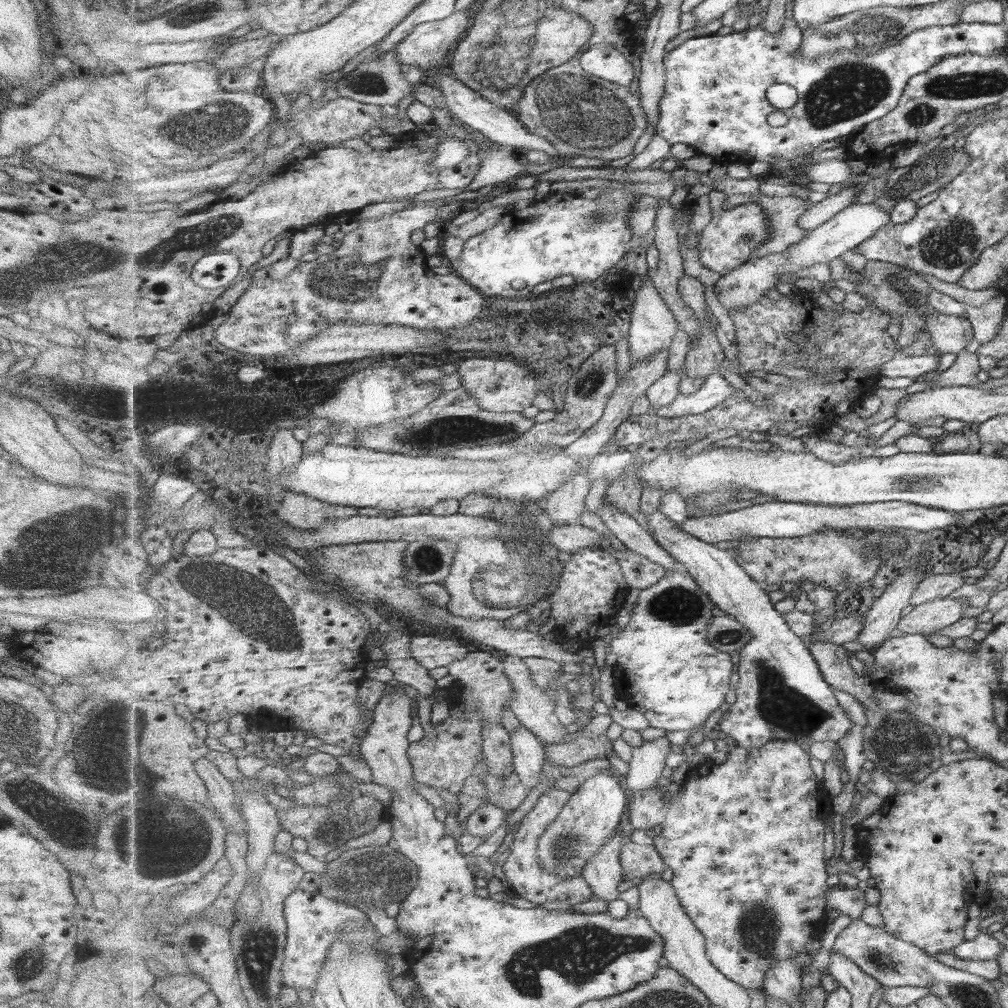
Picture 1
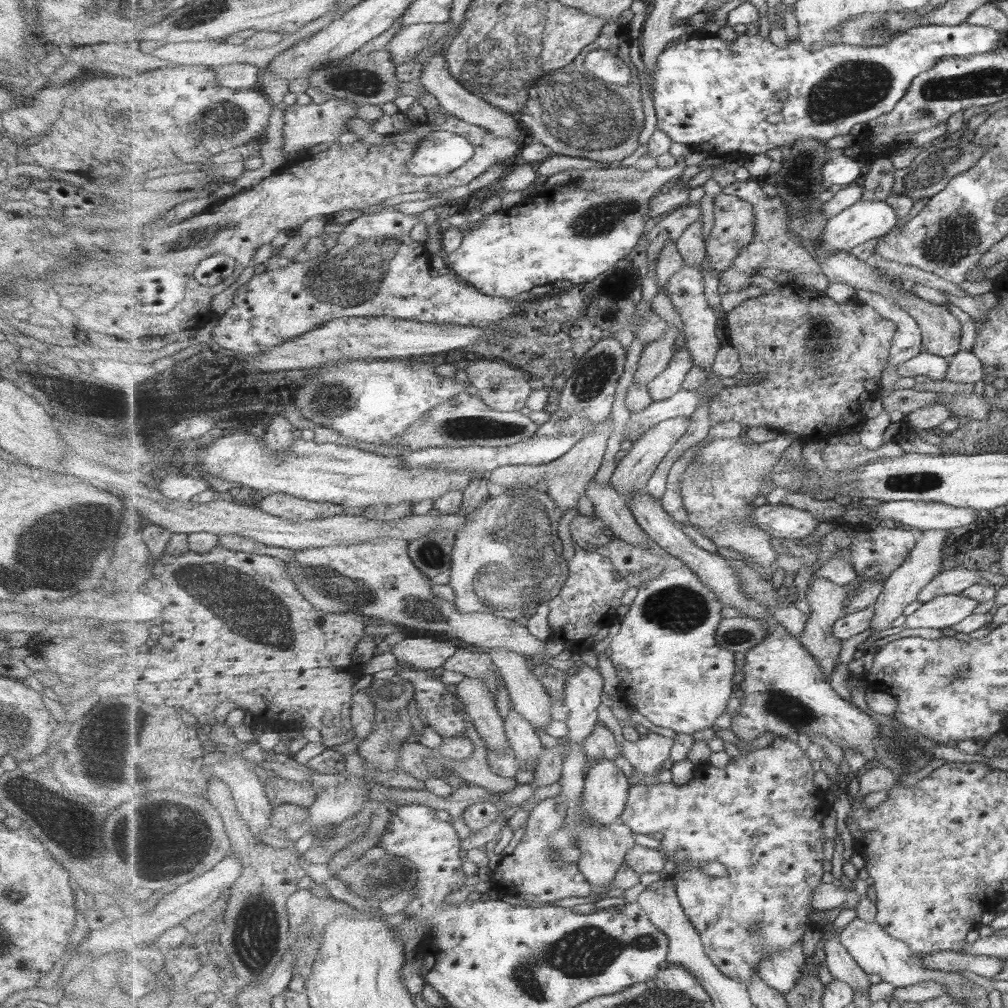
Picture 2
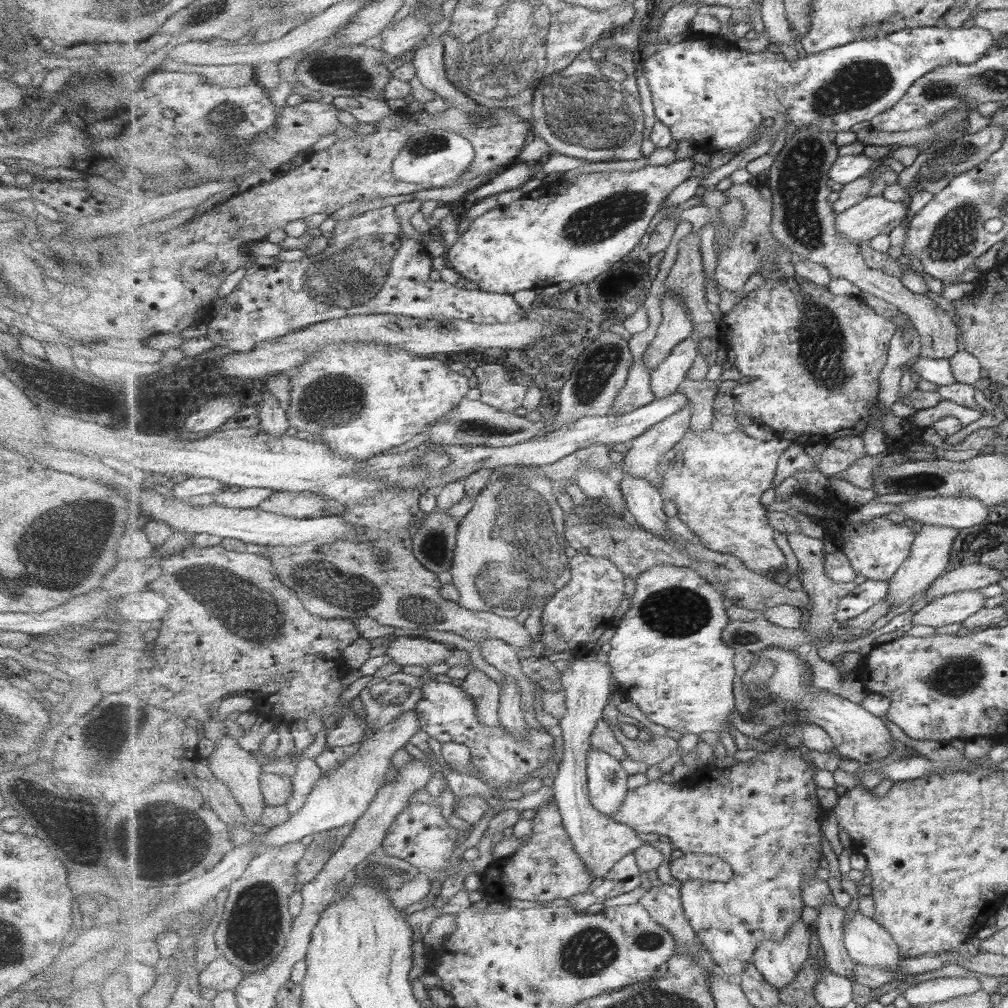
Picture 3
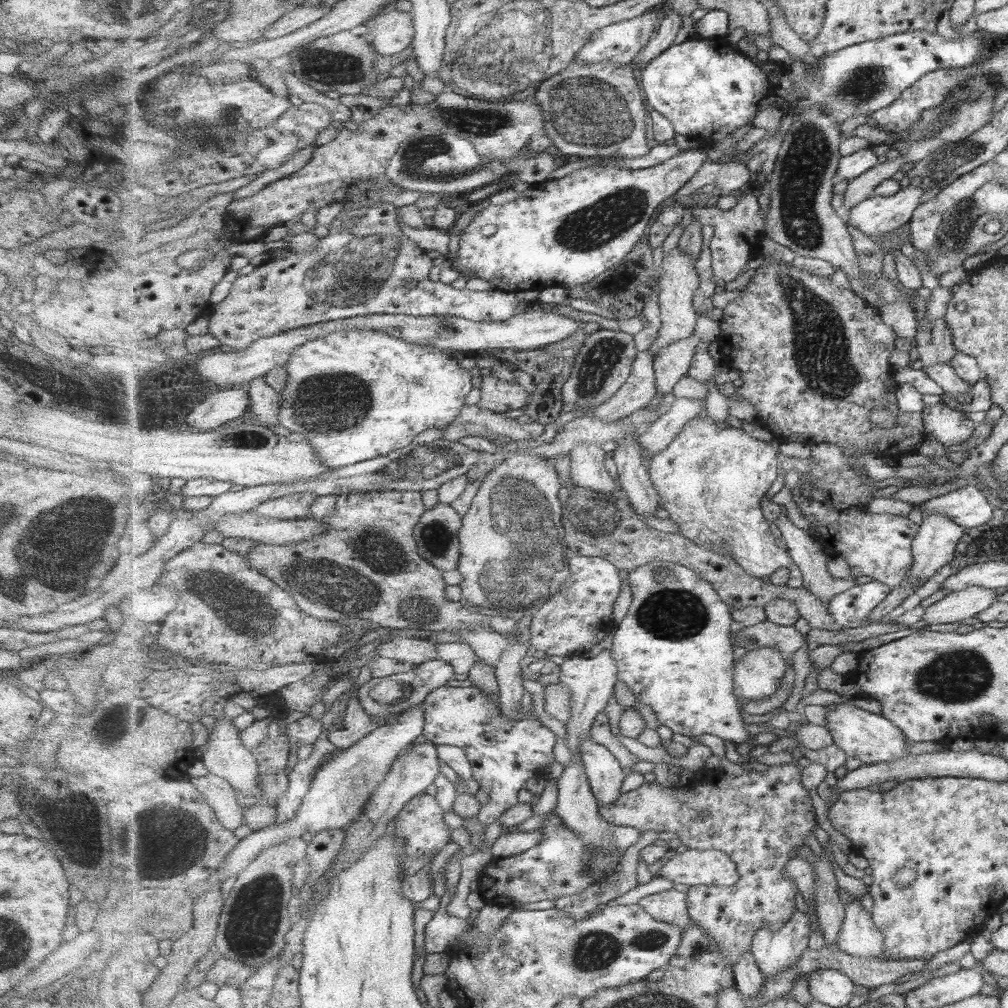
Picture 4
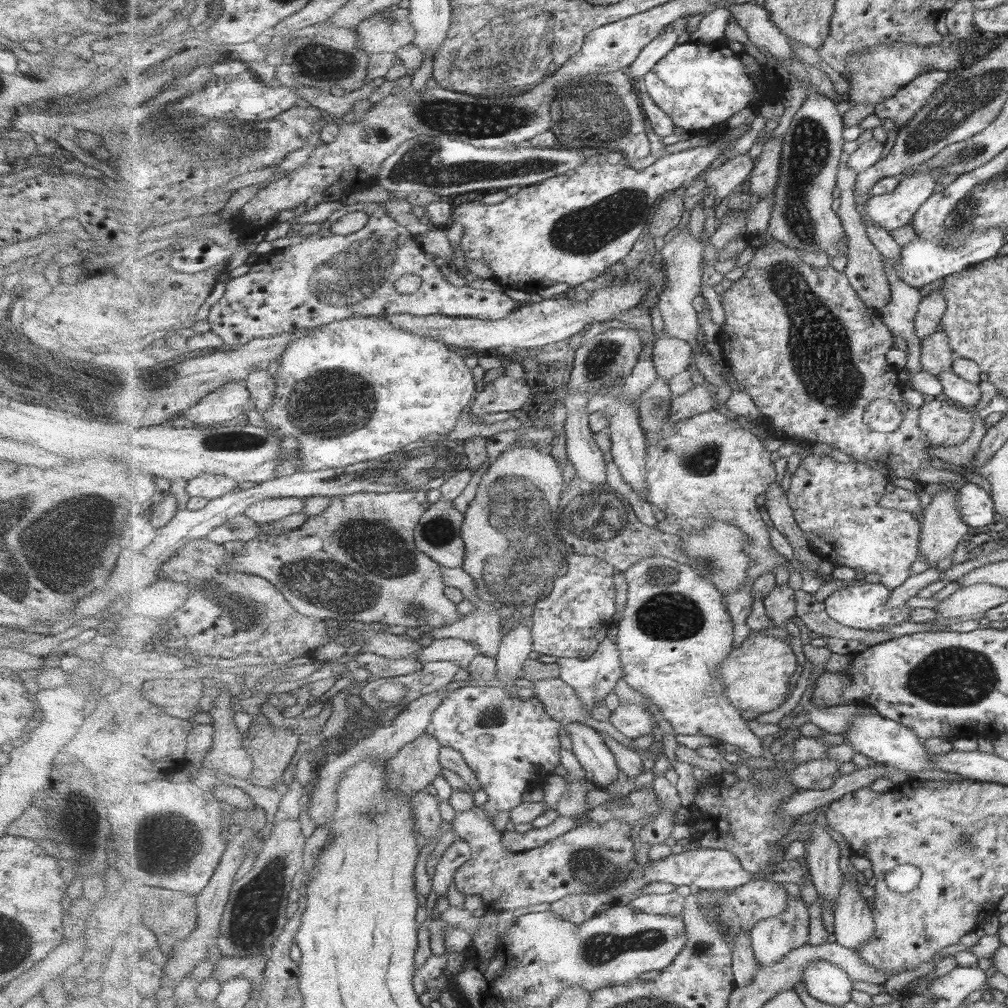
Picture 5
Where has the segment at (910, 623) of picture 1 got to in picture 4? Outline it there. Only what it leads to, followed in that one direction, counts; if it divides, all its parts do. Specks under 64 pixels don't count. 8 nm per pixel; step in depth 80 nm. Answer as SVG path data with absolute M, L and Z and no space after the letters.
M973 586L959 592L948 593L942 600L926 608L922 620L930 624L963 622L978 617L997 602L993 589Z

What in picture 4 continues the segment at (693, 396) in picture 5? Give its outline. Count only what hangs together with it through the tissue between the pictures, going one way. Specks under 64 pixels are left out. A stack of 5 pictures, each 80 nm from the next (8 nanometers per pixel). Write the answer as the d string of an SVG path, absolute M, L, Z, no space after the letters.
M705 397L677 399L671 411L653 422L649 431L639 436L647 465L653 456L663 452L684 431L691 420L699 417L705 408Z

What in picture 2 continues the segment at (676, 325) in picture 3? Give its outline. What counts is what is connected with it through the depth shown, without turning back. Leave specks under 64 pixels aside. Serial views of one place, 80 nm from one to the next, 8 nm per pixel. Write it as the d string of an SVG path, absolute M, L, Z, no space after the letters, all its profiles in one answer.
M670 325L664 336L643 348L633 377L634 382L648 385L669 368L674 357L673 346L677 336L679 336L679 330L674 325Z

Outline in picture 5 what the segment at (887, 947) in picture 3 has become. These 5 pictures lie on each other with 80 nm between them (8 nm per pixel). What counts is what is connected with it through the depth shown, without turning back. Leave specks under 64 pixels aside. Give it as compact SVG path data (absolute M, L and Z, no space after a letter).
M845 874L847 881L841 886L835 902L834 936L845 948L860 948L876 934L876 922L867 899L861 896L857 880Z

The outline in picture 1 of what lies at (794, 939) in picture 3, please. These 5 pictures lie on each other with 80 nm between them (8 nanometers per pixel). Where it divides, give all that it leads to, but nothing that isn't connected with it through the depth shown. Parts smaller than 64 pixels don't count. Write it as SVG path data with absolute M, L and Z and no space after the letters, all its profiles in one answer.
M794 958L789 960L777 960L776 966L770 968L768 976L764 982L764 990L768 998L781 1000L785 1002L793 1002L798 1000L801 988L801 974L803 970L794 961Z

